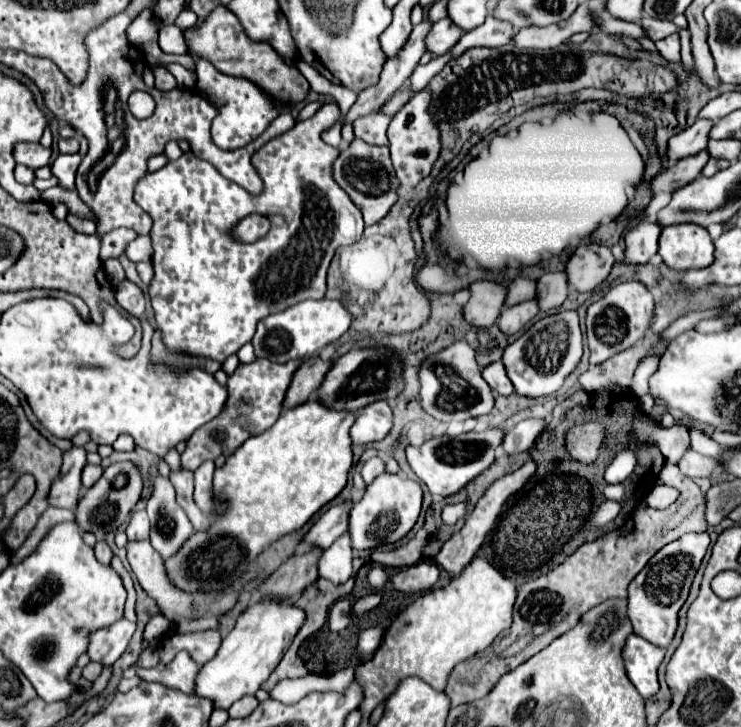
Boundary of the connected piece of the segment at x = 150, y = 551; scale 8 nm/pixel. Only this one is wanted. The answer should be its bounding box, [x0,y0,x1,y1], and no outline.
[127,539,237,623]

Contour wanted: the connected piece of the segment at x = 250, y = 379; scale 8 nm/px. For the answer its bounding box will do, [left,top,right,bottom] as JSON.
[181,359,301,471]

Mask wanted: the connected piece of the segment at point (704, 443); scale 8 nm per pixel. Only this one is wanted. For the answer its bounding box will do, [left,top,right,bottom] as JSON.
[689,427,725,457]

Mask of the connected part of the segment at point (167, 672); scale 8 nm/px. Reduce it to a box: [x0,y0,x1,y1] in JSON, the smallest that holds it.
[139,651,199,693]

